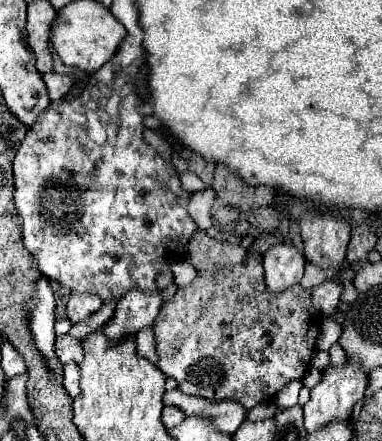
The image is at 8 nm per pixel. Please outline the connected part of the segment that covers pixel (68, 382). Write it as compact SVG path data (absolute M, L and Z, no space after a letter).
M75 362L63 364L63 386L71 398L79 394L79 366Z

